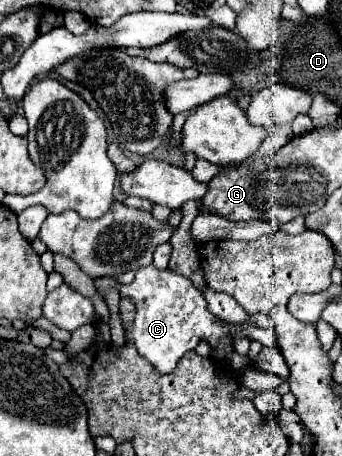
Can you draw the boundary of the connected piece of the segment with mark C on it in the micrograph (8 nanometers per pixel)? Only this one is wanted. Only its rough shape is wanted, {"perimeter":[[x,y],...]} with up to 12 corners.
{"perimeter":[[153,264],[121,296],[137,308],[127,338],[173,372],[199,340],[227,334],[193,282]]}

